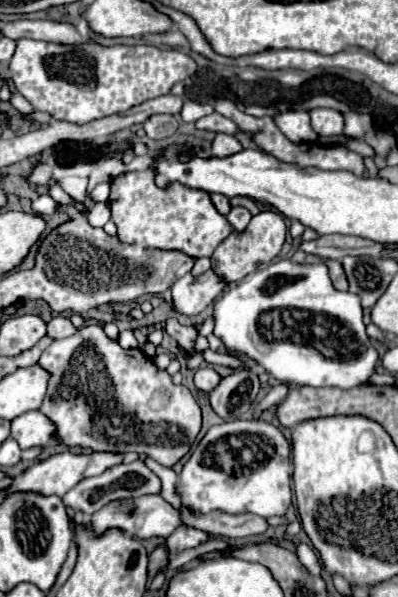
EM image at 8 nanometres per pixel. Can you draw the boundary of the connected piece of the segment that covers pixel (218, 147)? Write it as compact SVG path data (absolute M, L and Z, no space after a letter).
M217 133L213 143L211 143L211 153L217 157L227 157L231 153L237 153L241 147L241 143L237 141L237 137L233 135L225 135L225 133Z

